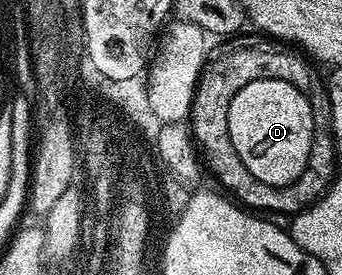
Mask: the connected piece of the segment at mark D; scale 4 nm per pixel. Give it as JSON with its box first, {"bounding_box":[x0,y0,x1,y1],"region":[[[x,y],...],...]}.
{"bounding_box":[229,79,318,185],"region":[[[258,79],[243,87],[230,105],[229,133],[239,158],[246,165],[254,179],[272,185],[286,185],[294,183],[303,173],[307,160],[310,158],[313,134],[318,126],[312,115],[312,108],[303,89],[296,89],[288,82],[278,79]]]}

